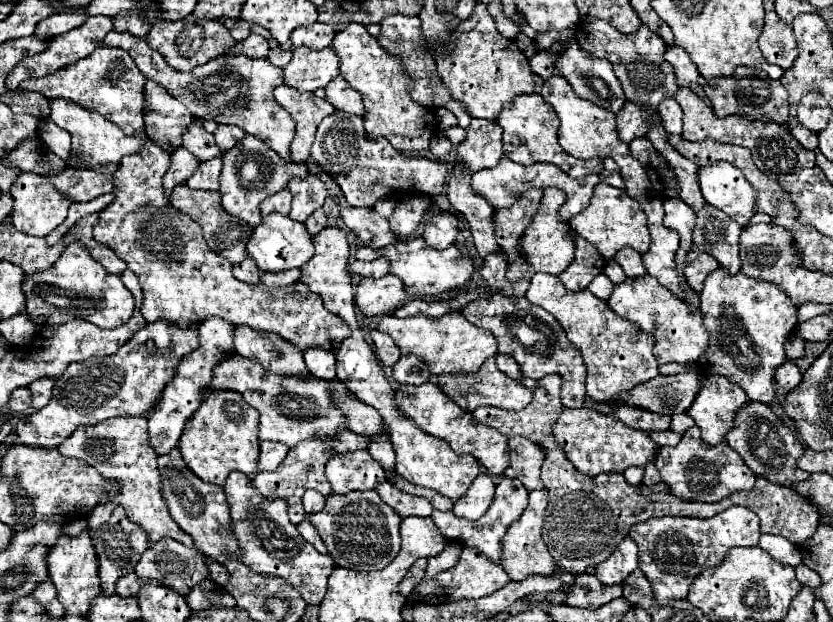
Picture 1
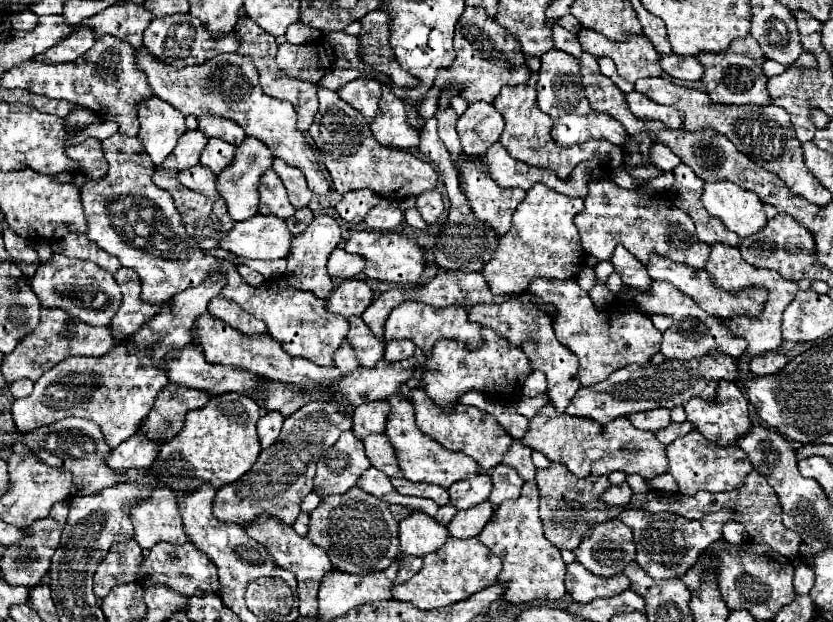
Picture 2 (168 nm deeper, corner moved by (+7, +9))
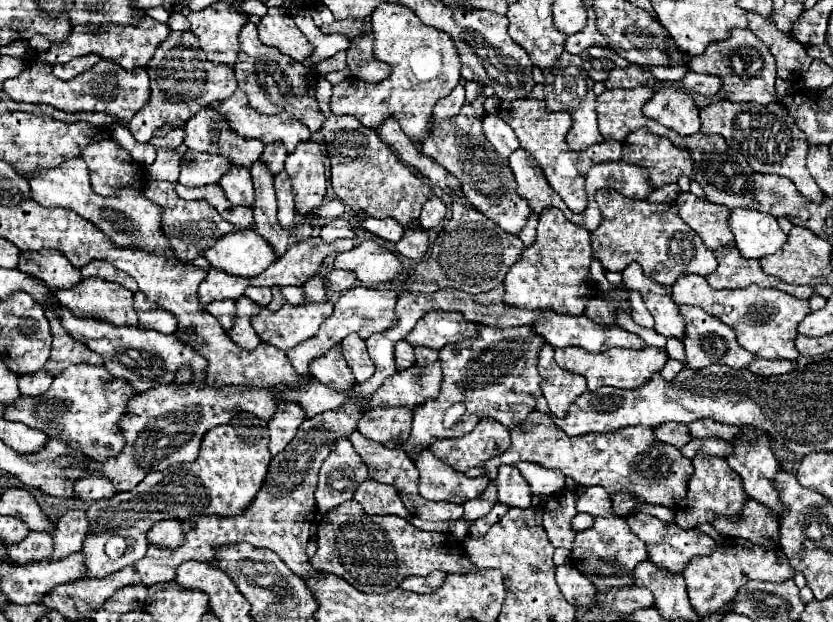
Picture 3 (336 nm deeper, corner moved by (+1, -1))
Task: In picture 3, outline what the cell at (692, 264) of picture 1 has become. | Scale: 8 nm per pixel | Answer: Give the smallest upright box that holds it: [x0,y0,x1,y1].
[590,189,718,285]

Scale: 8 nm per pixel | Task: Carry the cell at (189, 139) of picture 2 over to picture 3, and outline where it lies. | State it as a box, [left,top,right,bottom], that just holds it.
[178,151,232,187]

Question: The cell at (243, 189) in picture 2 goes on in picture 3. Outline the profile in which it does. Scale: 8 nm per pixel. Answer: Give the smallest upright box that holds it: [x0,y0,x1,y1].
[262,143,288,175]

